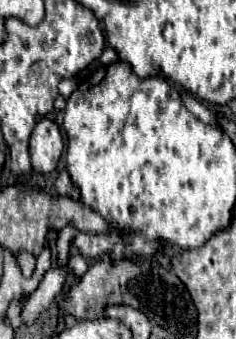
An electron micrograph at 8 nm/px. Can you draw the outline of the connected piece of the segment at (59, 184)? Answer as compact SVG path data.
M65 170L57 176L57 182L55 182L55 194L67 194L67 198L79 198L79 194L77 194L77 190L73 188L71 178L69 178L69 174L67 174Z

